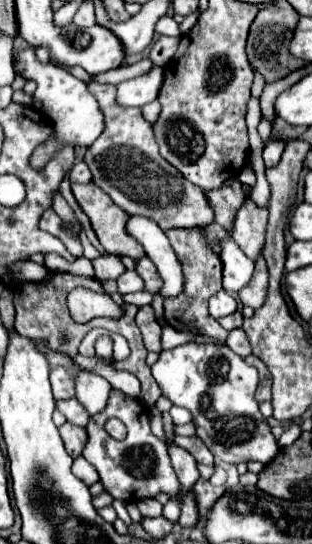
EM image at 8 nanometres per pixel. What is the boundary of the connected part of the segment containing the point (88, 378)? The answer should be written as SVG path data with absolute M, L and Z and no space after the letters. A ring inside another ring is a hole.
M81 372L75 376L75 392L77 392L75 396L91 416L105 406L109 390L111 384L101 376L95 376L91 372Z

